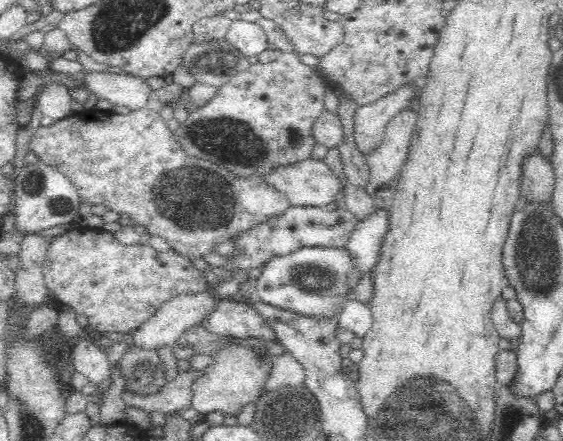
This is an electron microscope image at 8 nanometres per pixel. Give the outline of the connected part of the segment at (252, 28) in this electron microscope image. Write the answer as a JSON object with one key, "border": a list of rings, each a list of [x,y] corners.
{"border":[[[233,20],[224,38],[246,56],[254,56],[271,45],[260,25],[255,22]]]}

